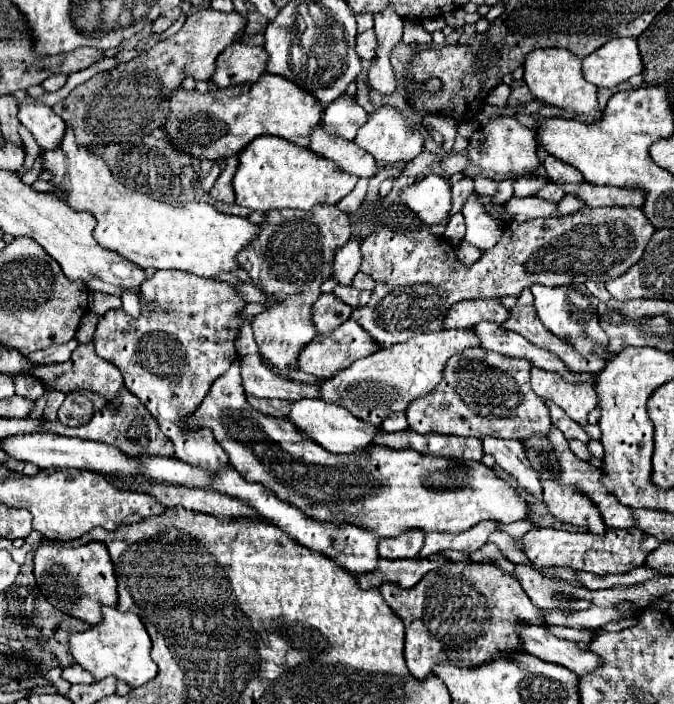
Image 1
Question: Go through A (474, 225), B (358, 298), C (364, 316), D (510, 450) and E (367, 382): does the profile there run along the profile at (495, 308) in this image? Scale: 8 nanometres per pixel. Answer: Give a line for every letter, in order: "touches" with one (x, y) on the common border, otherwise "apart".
A: apart
B: apart
C: touches (465, 300)
D: apart
E: touches (455, 328)

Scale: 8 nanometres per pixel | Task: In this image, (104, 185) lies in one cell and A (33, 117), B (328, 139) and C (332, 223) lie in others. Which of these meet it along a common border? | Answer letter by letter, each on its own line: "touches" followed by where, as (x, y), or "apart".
A: touches (58, 144)
B: apart
C: touches (244, 246)

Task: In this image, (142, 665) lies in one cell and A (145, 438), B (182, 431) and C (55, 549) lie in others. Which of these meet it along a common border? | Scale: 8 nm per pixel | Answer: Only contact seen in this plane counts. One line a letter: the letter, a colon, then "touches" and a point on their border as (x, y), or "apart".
A: apart
B: apart
C: touches (101, 613)

